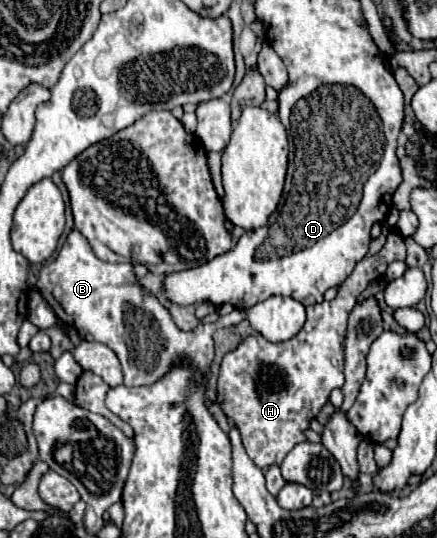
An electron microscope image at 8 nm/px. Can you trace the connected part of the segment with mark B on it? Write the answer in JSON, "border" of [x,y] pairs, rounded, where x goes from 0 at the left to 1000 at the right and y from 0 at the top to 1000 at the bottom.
{"border":[[[167,426],[130,481],[103,489],[85,537],[103,559],[121,571],[126,586],[176,612],[181,626],[195,634],[227,634],[254,645],[281,682],[286,716],[336,716],[355,704],[368,704],[382,693],[391,675],[405,675],[432,664],[455,693],[469,693],[487,671],[487,630],[483,619],[506,604],[547,600],[561,589],[561,578],[538,574],[529,586],[501,593],[487,604],[451,604],[451,615],[419,619],[400,608],[387,578],[350,548],[332,548],[300,507],[300,489],[245,489],[213,474],[204,448]]]}

